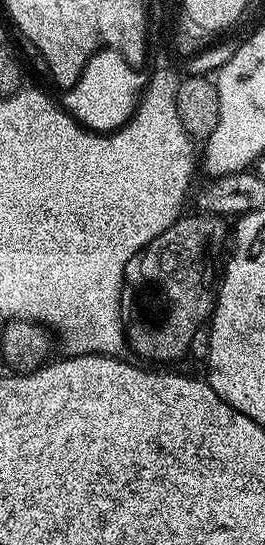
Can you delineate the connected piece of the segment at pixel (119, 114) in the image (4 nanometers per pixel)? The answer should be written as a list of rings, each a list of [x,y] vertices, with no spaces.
[[[101,49],[88,60],[75,86],[64,93],[64,107],[82,127],[90,131],[116,131],[128,123],[140,103],[147,83],[146,75],[142,74],[142,71],[131,67],[117,51]]]

